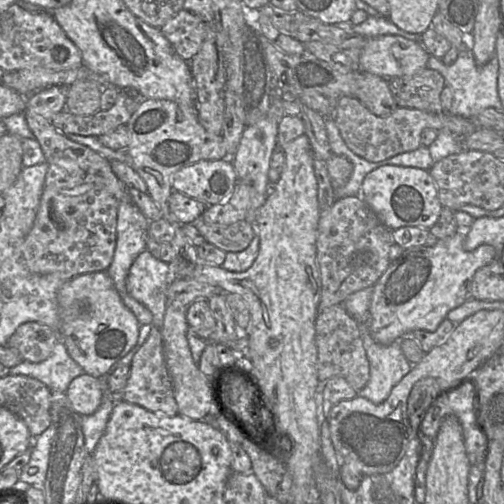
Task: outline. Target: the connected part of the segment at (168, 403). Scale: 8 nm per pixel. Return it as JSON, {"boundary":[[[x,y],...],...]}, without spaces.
{"boundary":[[[160,328],[151,329],[147,339],[134,355],[130,364],[127,384],[123,390],[122,401],[136,404],[151,412],[167,416],[178,414],[173,383],[165,362],[163,338]]]}

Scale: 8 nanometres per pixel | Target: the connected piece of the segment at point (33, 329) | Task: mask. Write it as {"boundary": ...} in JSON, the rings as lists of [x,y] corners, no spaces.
{"boundary":[[[36,321],[20,325],[9,338],[6,346],[16,350],[23,360],[39,363],[53,352],[57,342],[57,331]]]}

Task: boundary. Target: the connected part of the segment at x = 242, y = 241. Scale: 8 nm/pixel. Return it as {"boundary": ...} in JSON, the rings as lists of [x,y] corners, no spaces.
{"boundary":[[[201,218],[191,222],[205,239],[225,252],[239,252],[246,249],[255,236],[253,225],[241,220],[230,225],[205,223]]]}

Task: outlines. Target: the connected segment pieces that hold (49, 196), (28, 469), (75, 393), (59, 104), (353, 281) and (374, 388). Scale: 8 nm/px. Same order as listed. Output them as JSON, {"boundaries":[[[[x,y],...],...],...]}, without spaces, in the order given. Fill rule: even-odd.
{"boundaries":[[[[60,158],[46,163],[48,170],[36,219],[21,246],[25,265],[34,274],[61,273],[72,278],[106,271],[113,260],[116,248],[119,201],[72,160]]],[[[50,425],[34,439],[34,448],[29,462],[19,472],[19,482],[42,489],[52,445],[55,427]]],[[[82,374],[70,382],[65,394],[76,413],[91,415],[99,408],[104,398],[104,381],[88,374]]],[[[50,86],[26,97],[27,109],[50,121],[65,110],[68,87]]],[[[346,197],[320,215],[316,239],[316,264],[321,282],[318,312],[338,304],[354,292],[373,286],[391,263],[389,251],[394,244],[387,228],[362,198]]],[[[360,325],[363,345],[370,365],[370,379],[367,385],[358,392],[375,404],[383,403],[392,389],[412,370],[400,345],[382,345],[371,336],[368,325]]]]}

